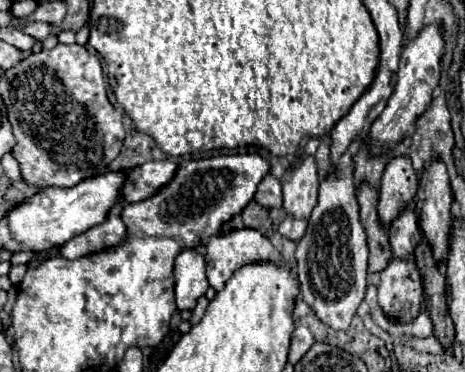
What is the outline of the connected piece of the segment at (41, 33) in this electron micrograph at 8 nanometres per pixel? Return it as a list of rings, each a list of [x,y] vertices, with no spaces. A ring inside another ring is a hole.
[[[35,22],[35,24],[29,24],[27,28],[23,28],[23,32],[29,34],[31,38],[35,38],[35,40],[45,40],[47,36],[55,34],[55,26],[45,24],[45,22]]]

